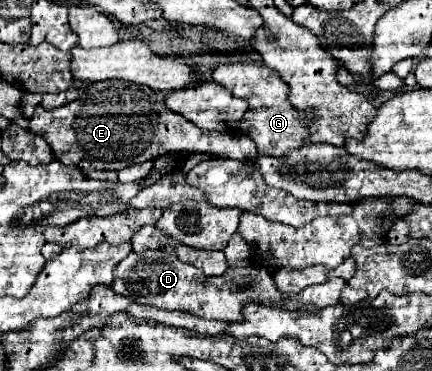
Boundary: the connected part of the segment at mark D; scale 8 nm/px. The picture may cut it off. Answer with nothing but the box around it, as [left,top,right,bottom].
[113,250,345,322]

